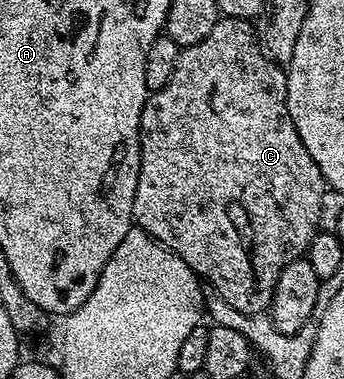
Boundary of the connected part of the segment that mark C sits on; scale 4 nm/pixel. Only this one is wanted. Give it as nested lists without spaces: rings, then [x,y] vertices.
[[[222,17],[214,29],[210,29],[209,35],[198,41],[198,45],[181,50],[170,81],[166,81],[162,89],[149,94],[140,122],[140,172],[132,218],[137,228],[180,257],[208,287],[213,287],[211,290],[220,295],[227,305],[233,306],[239,313],[262,315],[271,308],[274,285],[278,285],[282,269],[286,269],[290,261],[305,258],[310,241],[321,230],[320,214],[324,211],[326,184],[318,165],[314,165],[314,157],[306,153],[306,145],[302,145],[302,137],[298,137],[298,129],[288,112],[288,76],[285,68],[265,55],[261,40],[252,32],[252,27],[249,20]]]

